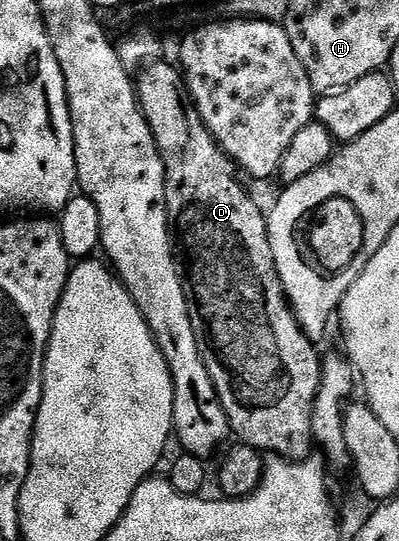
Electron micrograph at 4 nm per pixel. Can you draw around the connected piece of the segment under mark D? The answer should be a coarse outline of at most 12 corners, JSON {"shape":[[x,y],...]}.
{"shape":[[136,72],[196,346],[241,443],[312,452],[322,377],[267,217],[182,73]]}

